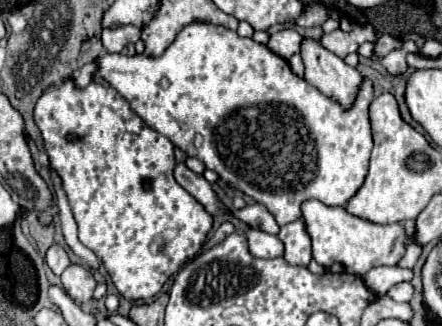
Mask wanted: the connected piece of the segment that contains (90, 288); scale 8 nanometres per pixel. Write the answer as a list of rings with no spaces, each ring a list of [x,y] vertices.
[[[69,265],[63,275],[61,275],[61,281],[63,281],[63,287],[65,291],[79,303],[85,303],[93,297],[93,291],[95,291],[95,285],[97,281],[93,279],[91,271],[85,267],[85,265]]]

